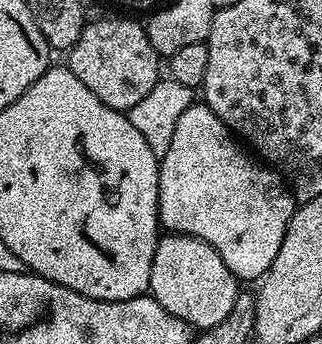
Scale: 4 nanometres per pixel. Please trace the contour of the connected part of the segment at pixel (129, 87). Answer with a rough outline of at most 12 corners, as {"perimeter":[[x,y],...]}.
{"perimeter":[[88,22],[65,63],[114,111],[161,78],[146,26]]}

